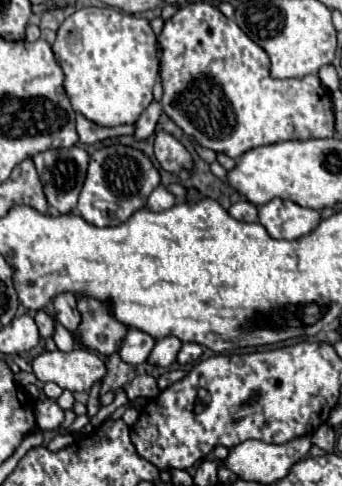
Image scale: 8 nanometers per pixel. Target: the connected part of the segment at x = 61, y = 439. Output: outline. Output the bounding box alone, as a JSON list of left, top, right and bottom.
[47,435,75,451]

